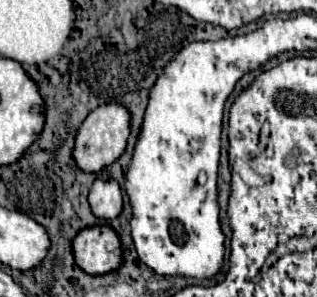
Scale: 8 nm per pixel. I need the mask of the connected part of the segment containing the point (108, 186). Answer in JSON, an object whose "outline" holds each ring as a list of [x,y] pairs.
{"outline":[[[98,178],[88,194],[88,204],[92,214],[102,220],[112,220],[122,210],[122,194],[116,180],[102,180]]]}

